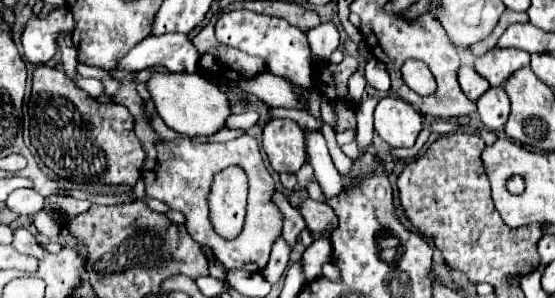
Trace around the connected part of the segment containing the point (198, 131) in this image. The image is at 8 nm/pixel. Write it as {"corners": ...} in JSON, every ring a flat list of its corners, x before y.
{"corners":[[199,73,153,75,147,81,147,87,165,125,185,137,211,137,225,127,227,117,231,115,231,101,227,93,223,93,219,85,215,85,207,77,201,77]]}

